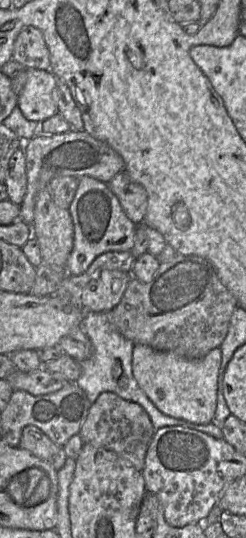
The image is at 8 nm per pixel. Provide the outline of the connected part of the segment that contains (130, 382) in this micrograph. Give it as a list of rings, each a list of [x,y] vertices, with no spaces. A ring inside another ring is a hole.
[[[78,304],[83,313],[81,329],[91,340],[94,352],[83,361],[78,362],[81,366],[81,375],[76,381],[77,385],[84,391],[89,401],[93,404],[102,392],[112,392],[124,400],[135,402],[141,405],[148,413],[155,430],[163,427],[182,426],[196,431],[200,431],[216,439],[224,439],[223,431],[213,422],[208,424],[196,424],[182,419],[173,418],[163,414],[145,392],[139,387],[132,371],[132,358],[134,343],[121,335],[110,321],[110,312],[93,312],[86,310]],[[120,362],[122,374],[116,379],[114,377],[114,366]]]

